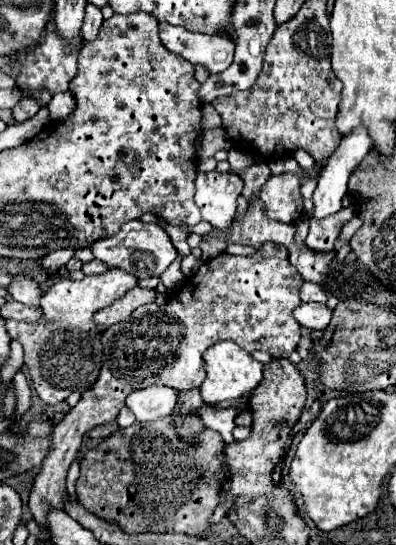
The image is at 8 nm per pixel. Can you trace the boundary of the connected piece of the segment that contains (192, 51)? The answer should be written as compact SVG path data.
M162 24L160 38L168 50L184 56L192 64L202 64L210 74L222 72L232 64L234 44L222 36L210 36L200 32L188 32L186 28Z

